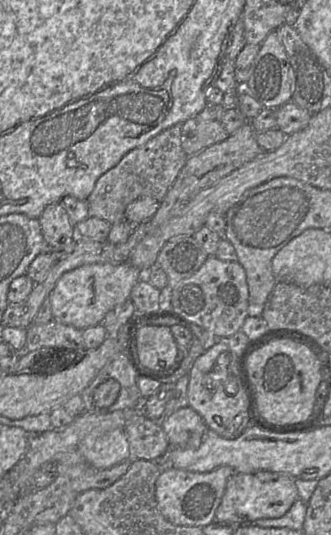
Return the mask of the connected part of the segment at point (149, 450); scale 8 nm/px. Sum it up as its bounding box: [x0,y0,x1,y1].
[123,413,170,460]

